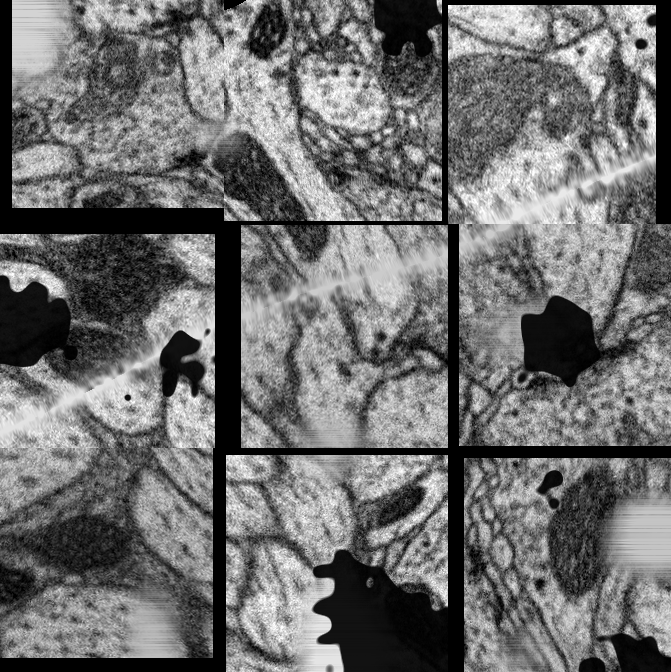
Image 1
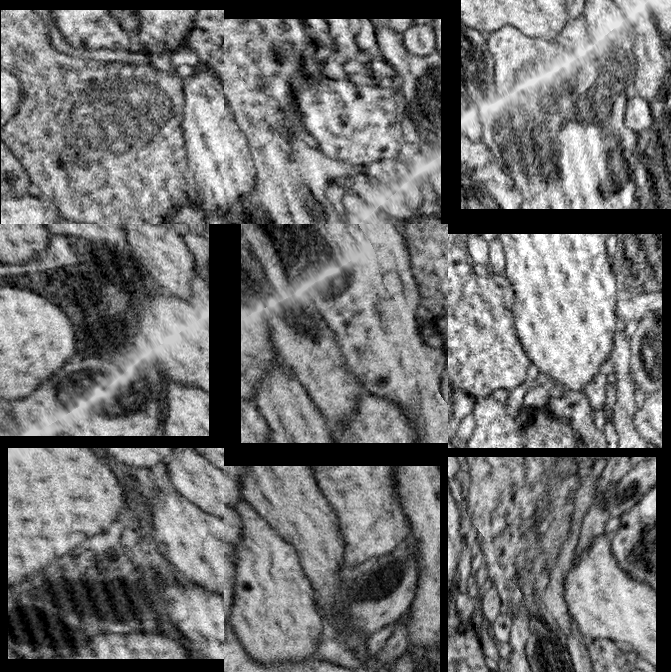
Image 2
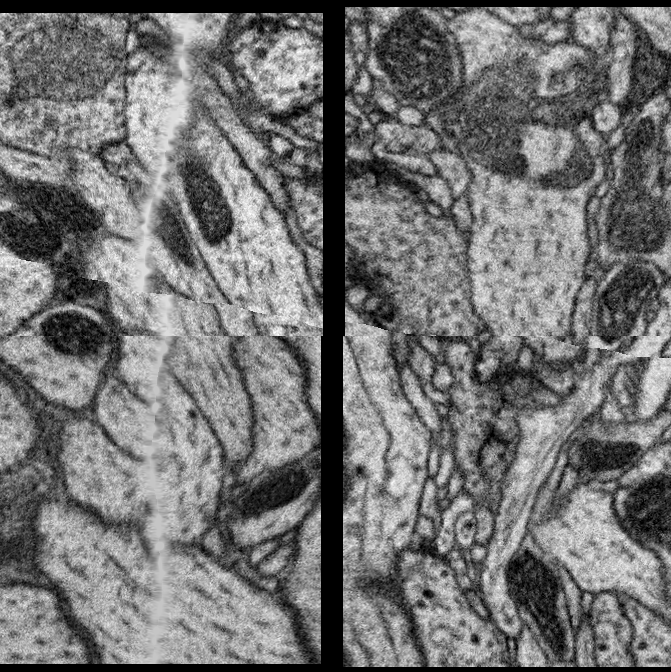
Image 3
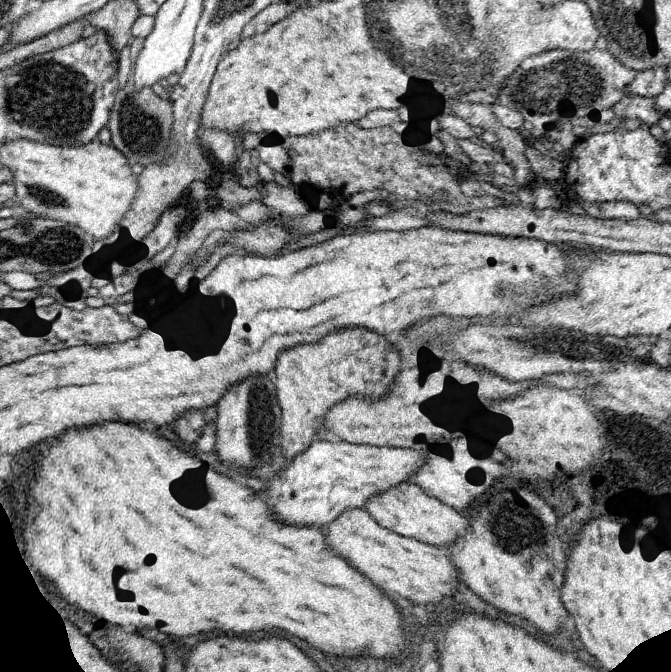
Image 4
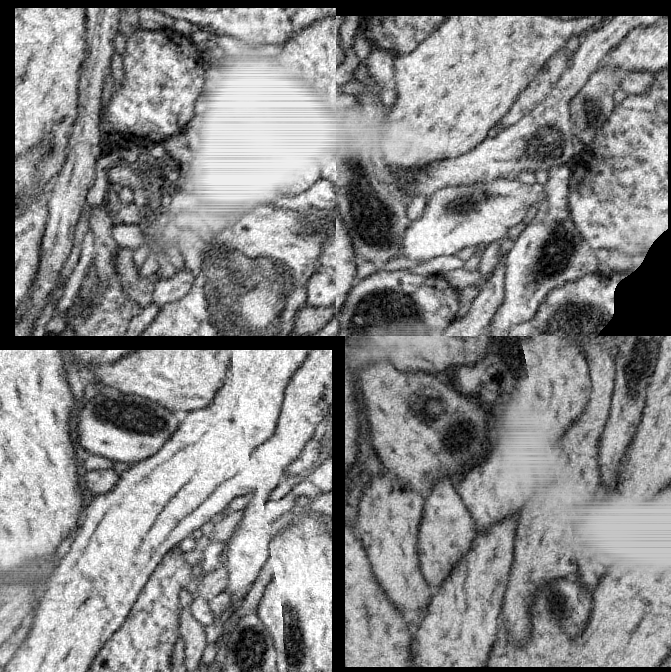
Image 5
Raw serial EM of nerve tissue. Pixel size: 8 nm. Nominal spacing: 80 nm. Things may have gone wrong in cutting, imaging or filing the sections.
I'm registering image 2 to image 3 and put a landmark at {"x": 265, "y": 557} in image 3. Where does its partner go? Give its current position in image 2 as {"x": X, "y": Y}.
{"x": 373, "y": 655}

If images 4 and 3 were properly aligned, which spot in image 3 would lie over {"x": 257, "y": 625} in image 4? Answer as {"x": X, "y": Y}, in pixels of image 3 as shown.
{"x": 61, "y": 606}

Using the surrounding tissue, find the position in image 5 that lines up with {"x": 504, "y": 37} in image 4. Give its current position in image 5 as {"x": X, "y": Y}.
{"x": 273, "y": 225}

